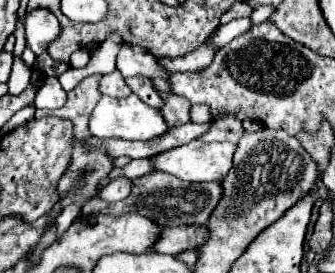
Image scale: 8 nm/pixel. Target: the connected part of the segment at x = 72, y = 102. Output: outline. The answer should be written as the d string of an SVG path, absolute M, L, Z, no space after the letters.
M101 74L87 76L85 80L81 80L81 82L69 92L67 104L65 104L63 108L59 108L59 110L37 110L37 112L35 112L35 118L37 118L37 116L69 118L69 120L73 122L73 128L75 128L75 134L77 134L77 136L91 136L91 132L89 132L89 128L87 128L87 122L89 122L89 116L91 116L95 104L97 104L99 98L101 98L99 80L101 80Z

